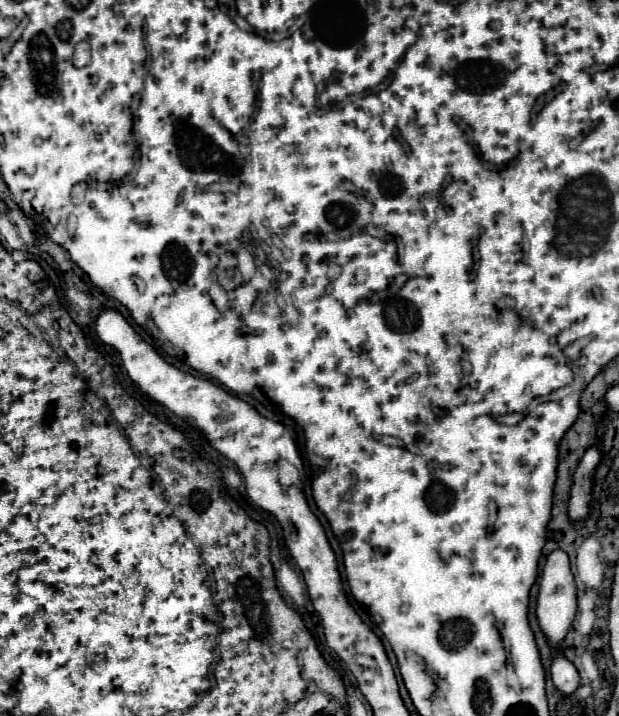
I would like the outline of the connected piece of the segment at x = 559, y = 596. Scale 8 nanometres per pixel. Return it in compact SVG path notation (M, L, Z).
M554 550L546 558L546 566L542 570L540 578L540 592L538 592L538 604L540 604L540 628L544 632L548 642L554 647L560 646L566 632L572 626L572 620L576 616L576 584L574 576L570 572L570 560L564 550Z

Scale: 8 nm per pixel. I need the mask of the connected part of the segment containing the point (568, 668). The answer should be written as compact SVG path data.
M556 656L556 658L554 658L550 672L552 672L552 682L554 682L554 686L556 686L562 694L566 694L566 696L570 696L570 694L580 686L580 674L578 674L578 670L576 670L574 664L568 662L564 656Z

